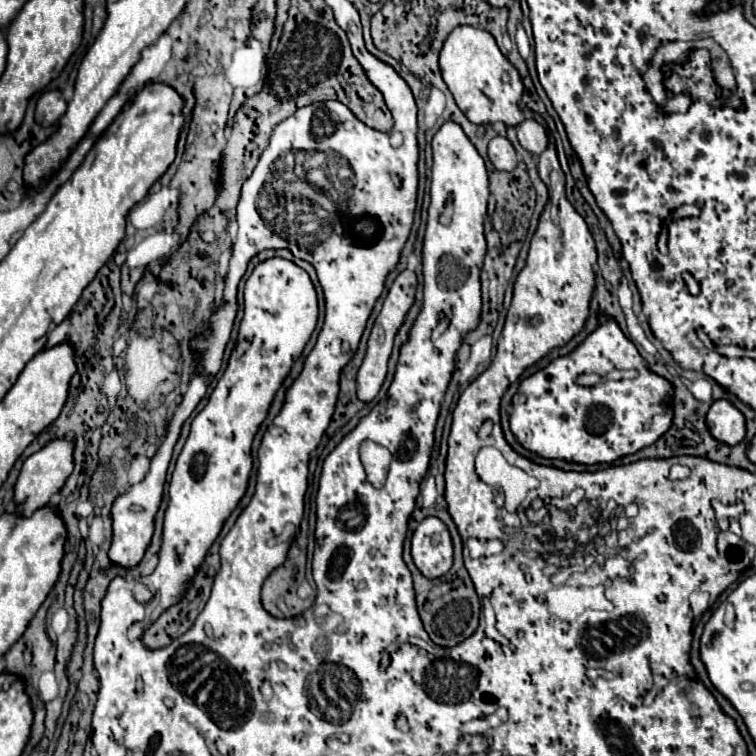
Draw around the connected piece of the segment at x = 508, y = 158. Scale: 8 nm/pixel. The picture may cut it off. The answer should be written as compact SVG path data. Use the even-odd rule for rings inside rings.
M495 136L489 142L489 160L497 170L515 170L517 166L517 154L513 144L505 136Z

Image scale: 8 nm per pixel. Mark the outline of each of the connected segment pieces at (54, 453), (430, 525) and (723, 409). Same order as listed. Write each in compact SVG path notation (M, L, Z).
M63 438L61 440L51 440L39 452L31 454L23 462L21 474L19 474L17 484L15 484L15 496L13 496L15 514L27 518L35 510L47 506L51 496L63 488L63 484L65 484L65 480L69 478L71 472L73 472L73 442L65 442Z
M427 516L411 538L411 556L415 566L427 578L439 578L453 564L453 542L449 528L435 516Z
M715 400L711 404L707 426L717 440L729 446L739 444L745 438L745 416L729 400Z

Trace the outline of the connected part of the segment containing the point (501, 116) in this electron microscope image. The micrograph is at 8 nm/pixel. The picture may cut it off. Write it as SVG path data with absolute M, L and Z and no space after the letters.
M457 26L443 44L439 66L457 106L473 124L505 122L507 126L515 126L525 120L525 112L519 108L519 100L525 90L521 76L517 68L501 54L495 38L487 30Z

